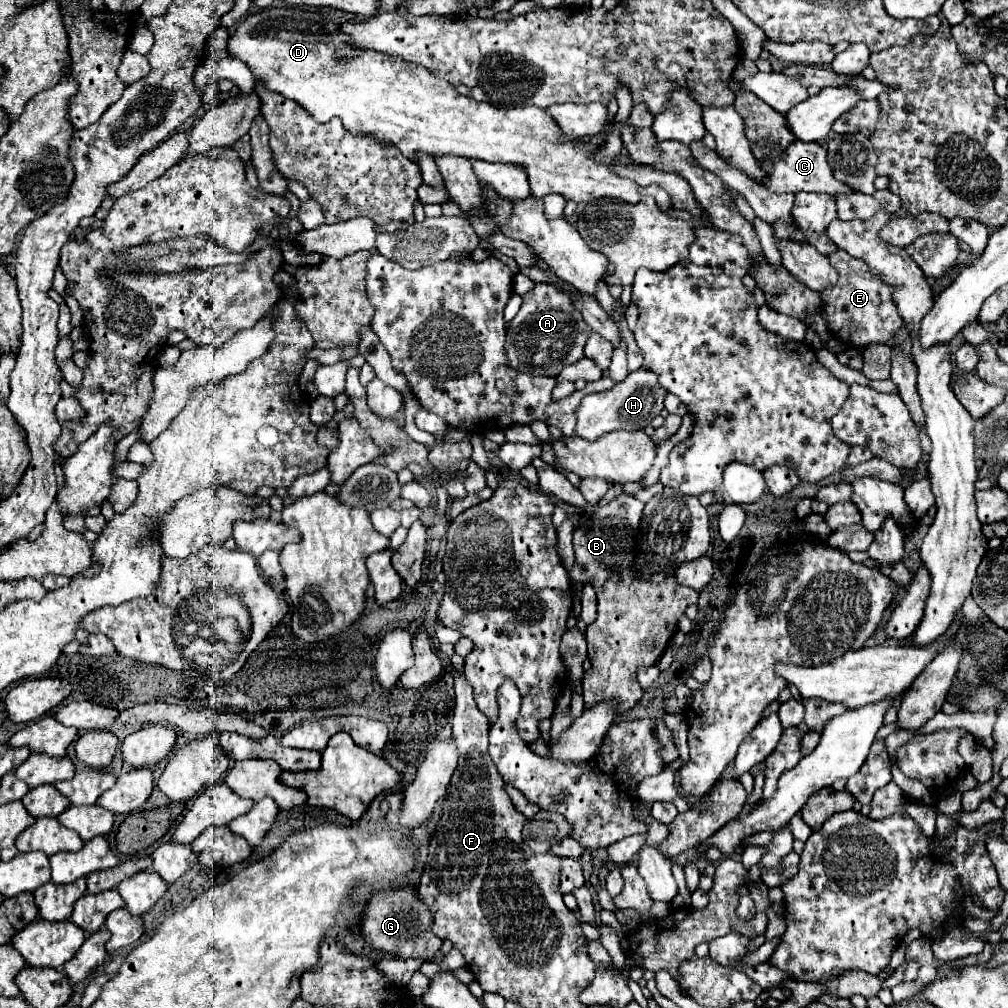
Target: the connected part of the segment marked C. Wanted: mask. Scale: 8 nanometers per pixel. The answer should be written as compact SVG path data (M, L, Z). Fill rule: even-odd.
M795 140L789 148L787 154L771 164L765 162L763 170L769 174L769 188L773 192L817 192L817 194L829 194L829 196L837 196L837 194L853 194L855 188L839 182L833 178L833 172L827 164L827 150L819 144L819 142L801 142Z

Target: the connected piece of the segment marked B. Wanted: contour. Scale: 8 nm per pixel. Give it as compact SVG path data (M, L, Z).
M621 494L607 506L595 506L591 518L579 526L573 534L575 564L569 572L573 582L587 582L597 592L597 620L587 626L585 638L589 648L591 670L583 674L583 698L585 710L605 702L607 698L619 698L619 712L633 708L643 690L635 678L639 666L653 666L661 658L667 642L677 632L677 620L685 614L689 604L695 604L699 594L691 588L679 586L671 576L663 584L641 582L629 576L629 562L625 562L625 540L639 526L643 502L633 496Z

